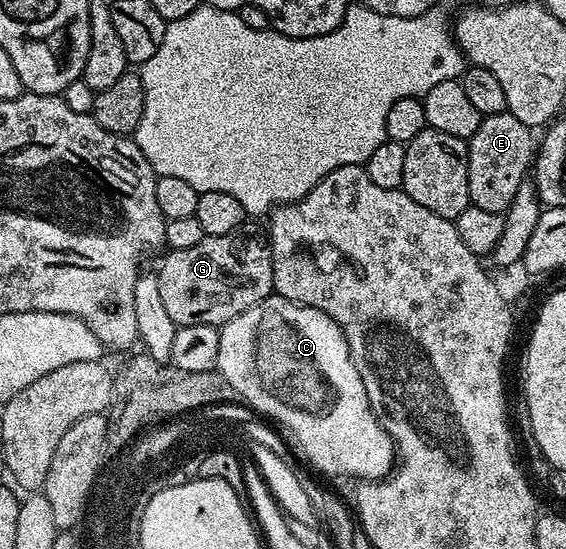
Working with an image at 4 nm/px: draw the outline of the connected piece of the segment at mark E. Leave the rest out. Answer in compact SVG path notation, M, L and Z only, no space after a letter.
M507 111L484 117L478 131L474 131L468 142L468 200L482 207L482 211L505 214L518 187L529 176L534 165L533 130L526 123L514 119Z

